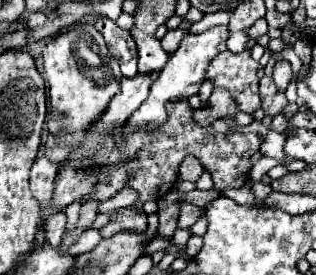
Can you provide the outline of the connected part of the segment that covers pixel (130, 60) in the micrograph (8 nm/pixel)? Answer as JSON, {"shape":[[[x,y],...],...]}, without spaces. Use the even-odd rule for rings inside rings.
{"shape":[[[100,17],[98,23],[96,23],[96,29],[102,33],[102,37],[110,45],[112,53],[120,59],[122,75],[134,77],[138,73],[138,53],[136,53],[136,43],[134,43],[132,35],[128,31],[120,29],[108,17]]]}

